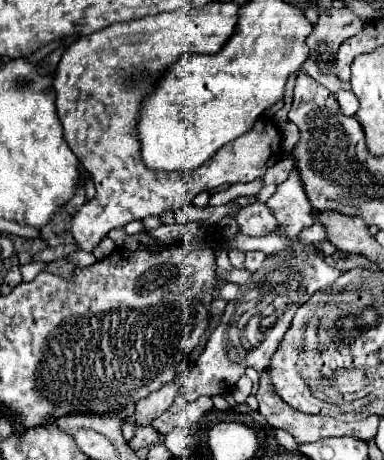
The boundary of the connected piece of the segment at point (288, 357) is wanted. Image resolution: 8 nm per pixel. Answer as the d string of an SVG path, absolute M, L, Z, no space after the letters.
M280 342L278 350L270 360L270 380L272 388L290 408L304 414L322 414L338 420L338 408L334 404L326 404L326 400L318 400L318 396L310 396L310 388L306 388L306 380L302 380L302 372L298 372L298 356L294 356L294 348Z

